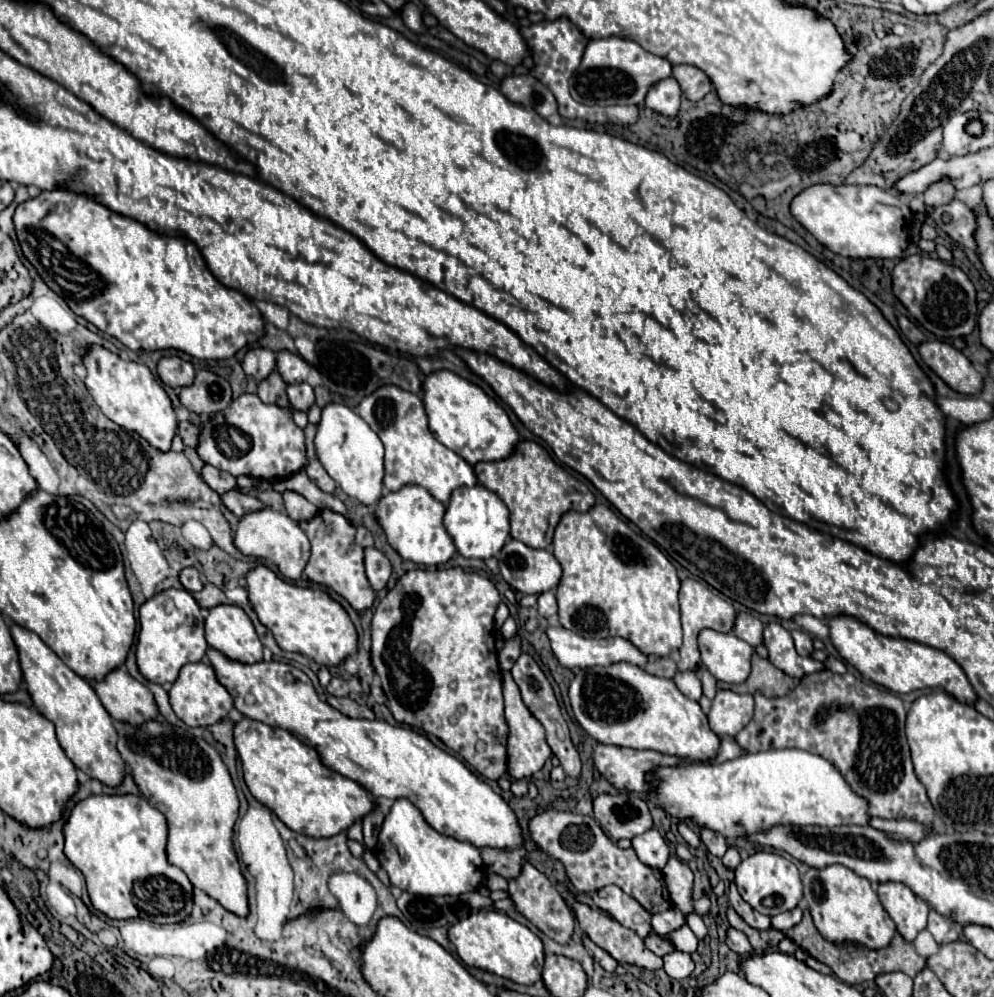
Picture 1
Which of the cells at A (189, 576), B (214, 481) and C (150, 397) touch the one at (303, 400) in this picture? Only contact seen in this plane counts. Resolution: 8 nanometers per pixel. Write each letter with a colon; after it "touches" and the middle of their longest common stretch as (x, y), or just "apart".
A: apart
B: apart
C: apart

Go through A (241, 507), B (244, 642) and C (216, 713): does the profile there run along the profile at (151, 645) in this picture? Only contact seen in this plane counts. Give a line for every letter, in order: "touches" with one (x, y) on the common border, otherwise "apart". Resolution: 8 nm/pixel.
A: apart
B: touches (204, 633)
C: touches (182, 666)

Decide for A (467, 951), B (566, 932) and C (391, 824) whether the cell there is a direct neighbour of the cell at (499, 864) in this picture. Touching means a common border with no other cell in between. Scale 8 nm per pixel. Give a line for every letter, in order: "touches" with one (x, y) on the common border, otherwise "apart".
A: apart
B: touches (520, 870)
C: touches (482, 861)

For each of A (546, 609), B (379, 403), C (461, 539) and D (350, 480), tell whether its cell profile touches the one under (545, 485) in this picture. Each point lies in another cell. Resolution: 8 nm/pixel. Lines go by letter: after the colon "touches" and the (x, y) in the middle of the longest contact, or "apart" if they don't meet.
A: apart
B: touches (475, 474)
C: touches (502, 502)
D: apart

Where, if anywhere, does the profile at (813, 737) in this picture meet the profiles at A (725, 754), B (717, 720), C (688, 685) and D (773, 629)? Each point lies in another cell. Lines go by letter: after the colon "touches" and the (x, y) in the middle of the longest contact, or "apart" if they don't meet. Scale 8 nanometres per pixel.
A: touches (739, 745)
B: touches (749, 720)
C: apart
D: touches (812, 672)

